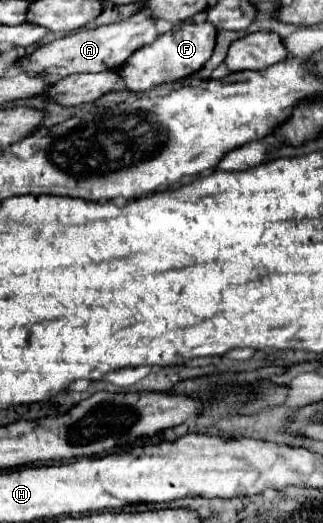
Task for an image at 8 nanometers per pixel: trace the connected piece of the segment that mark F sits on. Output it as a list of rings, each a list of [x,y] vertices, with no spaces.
[[[208,20],[182,22],[180,26],[172,28],[170,32],[162,34],[154,44],[136,50],[128,58],[128,62],[124,62],[124,68],[120,68],[120,74],[124,74],[124,78],[126,78],[126,88],[140,92],[140,90],[148,90],[158,84],[180,80],[184,76],[198,72],[214,52],[216,34],[218,34],[216,26],[212,26]]]

